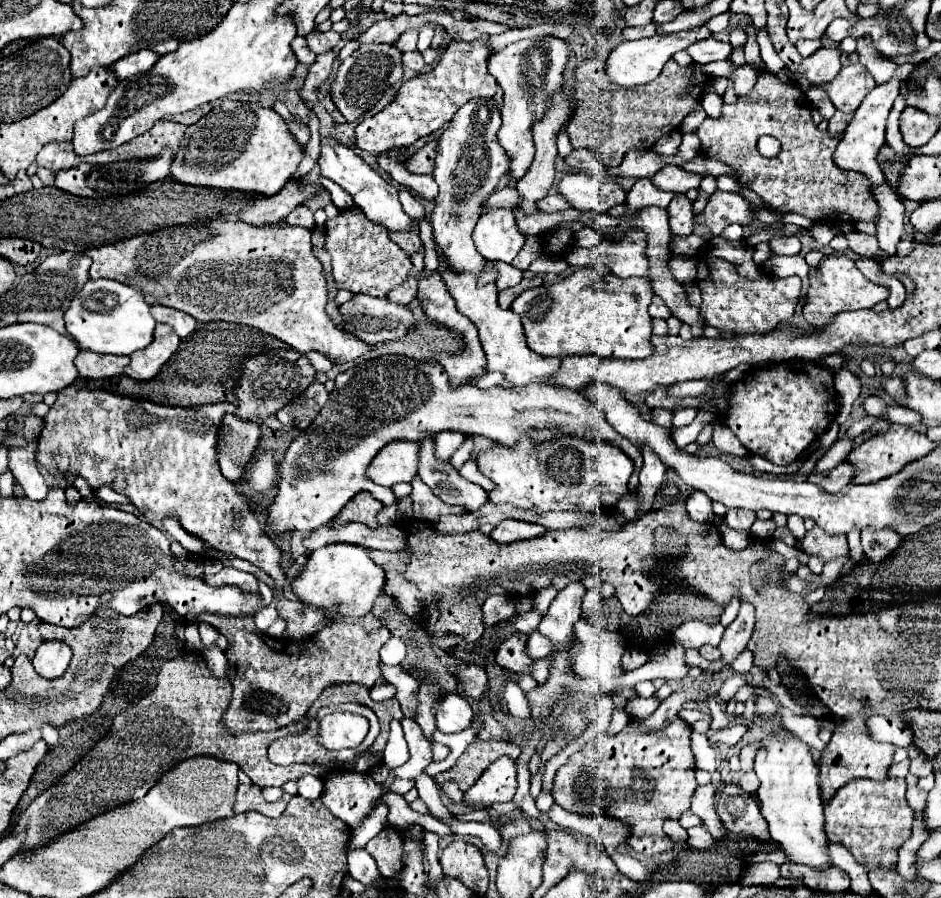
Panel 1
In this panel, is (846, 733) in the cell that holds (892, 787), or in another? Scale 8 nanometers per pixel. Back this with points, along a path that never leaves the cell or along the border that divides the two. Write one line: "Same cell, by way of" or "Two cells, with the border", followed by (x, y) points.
Two cells, with the border (824, 801), (830, 800), (835, 795), (835, 792), (838, 792), (839, 788), (842, 788), (848, 781), (857, 778), (884, 780), (888, 775)

